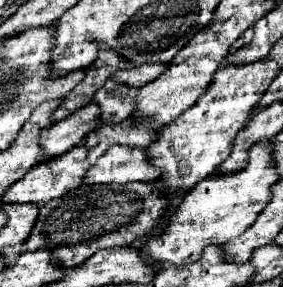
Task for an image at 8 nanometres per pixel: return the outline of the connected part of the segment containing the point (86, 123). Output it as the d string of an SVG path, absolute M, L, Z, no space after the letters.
M90 103L84 109L78 109L72 117L54 123L50 129L44 129L40 145L50 157L64 155L72 147L80 145L84 137L92 133L94 127L98 127L98 123L100 123L100 107L96 103Z

